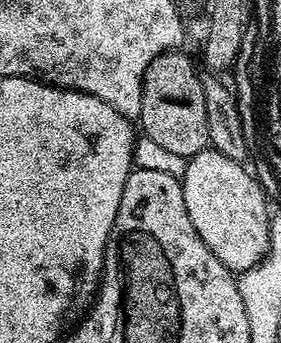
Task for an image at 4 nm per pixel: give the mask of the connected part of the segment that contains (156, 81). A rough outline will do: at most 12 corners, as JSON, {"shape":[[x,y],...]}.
{"shape":[[164,52],[144,76],[143,135],[191,158],[209,147],[193,62]]}

